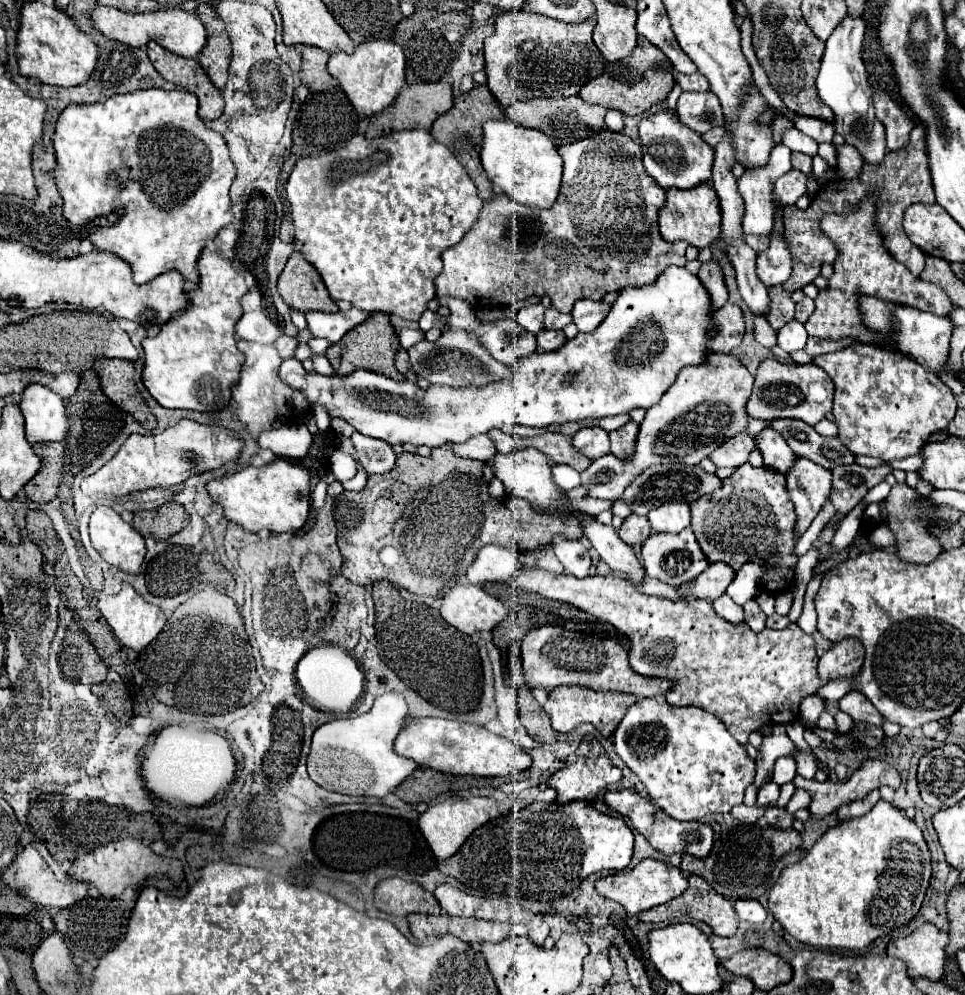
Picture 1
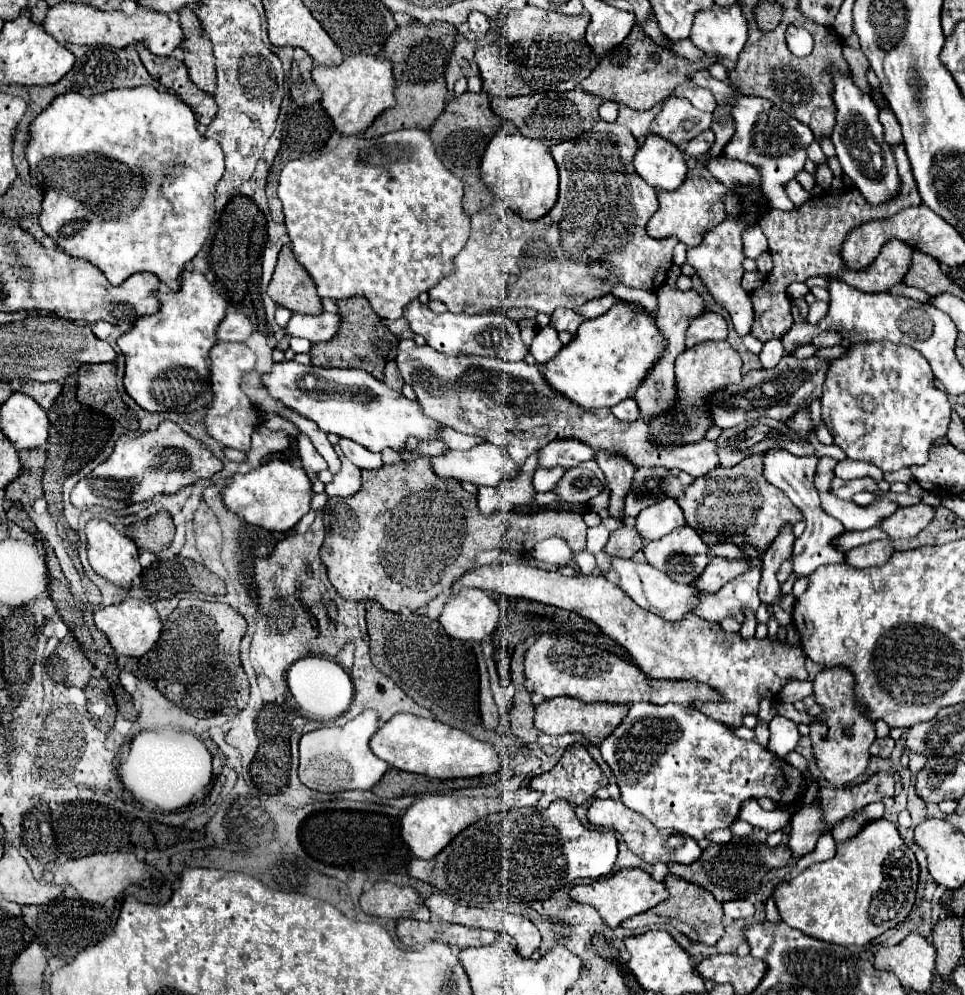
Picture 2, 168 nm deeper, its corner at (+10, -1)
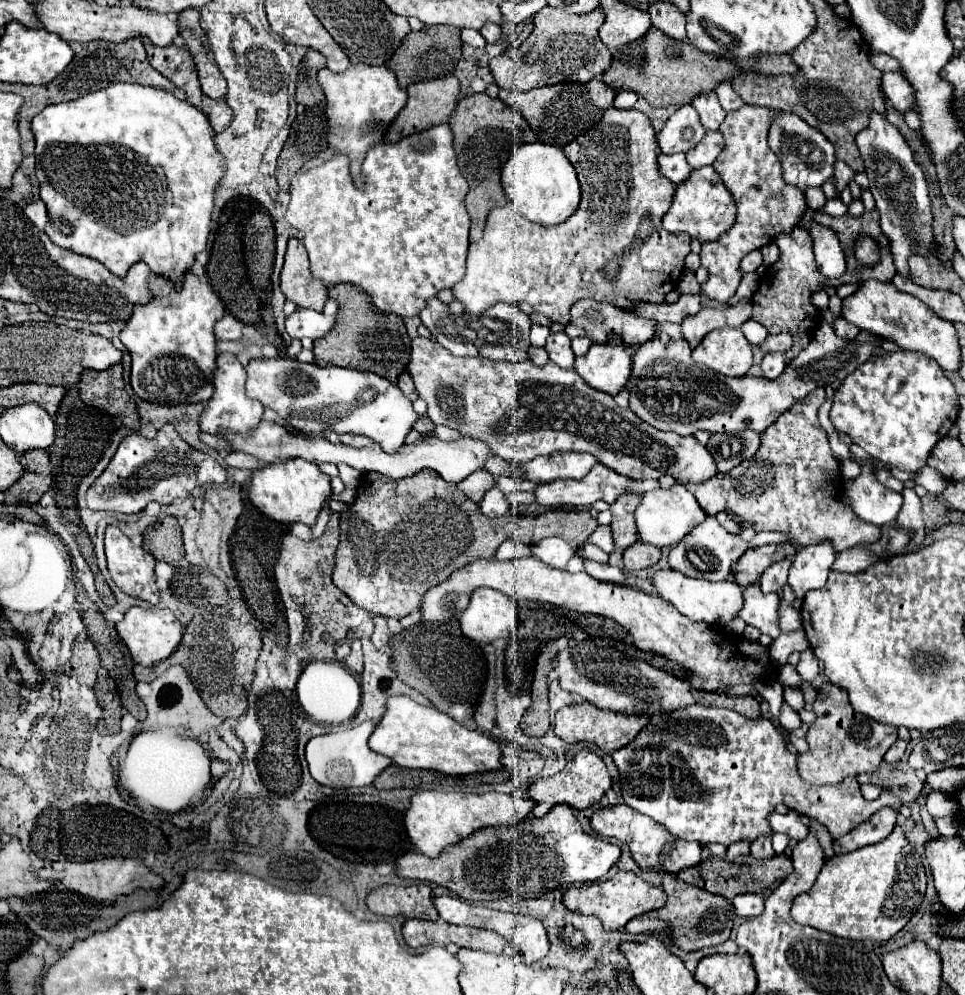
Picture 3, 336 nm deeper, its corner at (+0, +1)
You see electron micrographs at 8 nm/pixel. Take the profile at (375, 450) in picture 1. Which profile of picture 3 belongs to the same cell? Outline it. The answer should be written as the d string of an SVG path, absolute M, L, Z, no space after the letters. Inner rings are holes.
M343 433L339 435L339 441L345 443L345 445L351 445L351 447L365 447L365 445L371 445L373 441L363 437L363 435L353 435L353 433Z

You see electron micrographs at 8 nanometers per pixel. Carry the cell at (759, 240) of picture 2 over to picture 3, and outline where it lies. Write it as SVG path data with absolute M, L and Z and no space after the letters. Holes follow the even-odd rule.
M751 251L751 253L749 253L749 255L745 255L745 257L743 257L743 261L739 263L739 271L741 271L743 275L747 275L747 273L755 271L761 263L763 263L761 253L759 253L759 251Z

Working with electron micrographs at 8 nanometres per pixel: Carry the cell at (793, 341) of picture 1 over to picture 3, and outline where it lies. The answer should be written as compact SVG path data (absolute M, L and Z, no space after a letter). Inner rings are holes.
M767 353L761 361L761 371L765 379L777 379L785 369L785 355L783 353Z

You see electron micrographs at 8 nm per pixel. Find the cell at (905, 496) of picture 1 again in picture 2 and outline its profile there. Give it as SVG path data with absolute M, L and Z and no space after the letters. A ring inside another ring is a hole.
M883 539L883 541L873 541L873 543L867 543L867 545L861 545L861 547L855 547L851 551L845 553L845 559L849 565L853 567L873 567L873 565L881 565L881 563L887 563L887 559L891 557L893 553L893 541L891 539Z

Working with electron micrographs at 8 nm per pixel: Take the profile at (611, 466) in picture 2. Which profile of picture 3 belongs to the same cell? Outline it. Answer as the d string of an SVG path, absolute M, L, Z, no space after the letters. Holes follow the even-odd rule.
M621 495L613 505L613 521L611 521L611 531L613 531L613 541L617 549L627 549L637 541L637 529L635 529L635 519L633 513L641 501L641 495Z

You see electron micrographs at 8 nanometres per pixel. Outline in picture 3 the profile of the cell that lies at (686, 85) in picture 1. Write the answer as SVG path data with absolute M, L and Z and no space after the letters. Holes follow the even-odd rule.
M713 91L699 95L691 105L693 105L693 109L699 113L701 125L703 125L705 129L713 129L713 131L719 129L719 125L721 125L723 119L725 119L725 111L723 111L723 107L719 105L717 95L715 95Z

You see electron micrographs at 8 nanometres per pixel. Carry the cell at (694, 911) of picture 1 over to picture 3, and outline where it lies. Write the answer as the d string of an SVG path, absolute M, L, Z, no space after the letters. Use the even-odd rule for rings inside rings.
M665 873L661 885L663 885L663 891L667 893L667 903L663 905L663 909L651 911L643 917L633 917L625 925L625 931L633 935L635 933L661 933L661 921L663 921L665 923L663 927L669 929L675 947L683 951L699 951L703 947L715 947L723 943L725 939L729 939L735 913L733 913L733 905L725 897L713 895L695 885L687 885L679 881L673 873Z

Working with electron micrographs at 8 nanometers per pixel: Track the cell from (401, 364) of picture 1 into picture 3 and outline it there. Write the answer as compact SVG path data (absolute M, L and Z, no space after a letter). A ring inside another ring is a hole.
M407 371L403 373L403 377L399 377L397 387L403 391L403 395L407 395L407 399L411 399L411 401L417 399L417 391L415 391L415 387L413 387L413 379L411 379L411 375L409 375Z

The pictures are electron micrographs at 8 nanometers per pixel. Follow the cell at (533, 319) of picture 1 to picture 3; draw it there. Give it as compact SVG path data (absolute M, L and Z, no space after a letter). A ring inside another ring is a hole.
M533 325L531 327L531 345L545 347L547 337L549 337L549 329L547 327L541 327L541 325Z

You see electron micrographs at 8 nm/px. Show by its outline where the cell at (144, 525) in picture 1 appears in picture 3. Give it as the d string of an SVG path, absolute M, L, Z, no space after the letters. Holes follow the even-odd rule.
M167 515L159 519L155 525L147 527L143 533L145 549L157 559L165 561L173 567L179 565L183 559L183 539L181 539L181 527L175 517Z

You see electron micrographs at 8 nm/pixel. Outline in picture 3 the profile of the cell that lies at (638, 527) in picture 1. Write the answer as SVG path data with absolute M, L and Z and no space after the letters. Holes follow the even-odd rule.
M637 541L635 545L631 545L623 551L623 563L625 563L625 569L629 569L629 571L647 569L647 567L655 565L659 559L661 559L661 551L653 545L643 545L641 541Z

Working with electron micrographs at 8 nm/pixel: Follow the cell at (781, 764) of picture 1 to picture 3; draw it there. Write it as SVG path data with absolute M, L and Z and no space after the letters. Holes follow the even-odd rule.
M783 703L783 705L781 705L779 721L781 721L781 725L783 725L785 729L789 729L789 731L795 731L795 729L801 725L801 719L799 719L797 711L793 711L787 703Z

